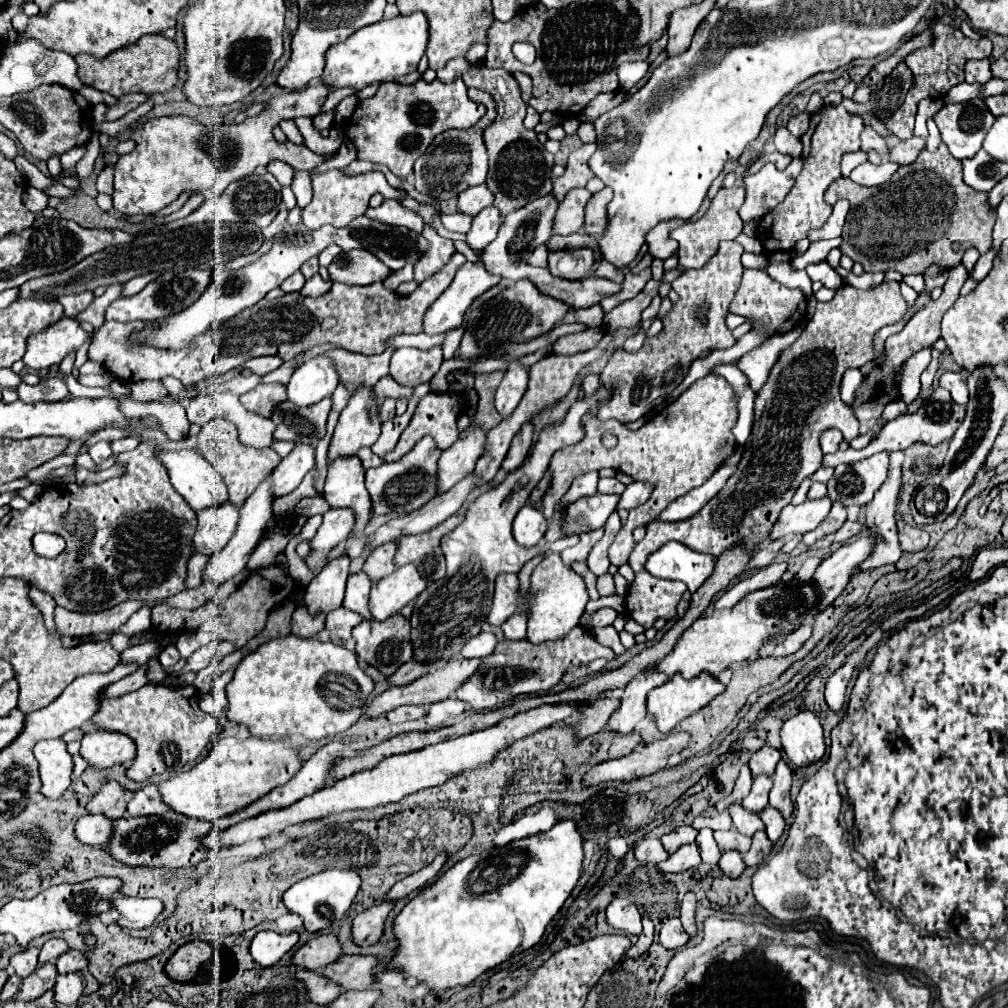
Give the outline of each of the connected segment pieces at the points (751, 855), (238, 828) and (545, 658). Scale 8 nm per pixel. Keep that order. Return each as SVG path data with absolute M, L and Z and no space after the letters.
M757 832L753 836L753 844L751 844L751 850L743 854L743 862L747 866L759 866L767 860L769 852L771 852L773 844L767 840L767 834L765 832Z
M545 704L541 708L533 708L529 712L521 712L513 718L505 718L499 724L481 730L481 732L473 732L469 736L461 736L461 738L449 738L443 740L439 744L433 746L425 746L421 750L413 750L409 754L397 754L397 756L389 756L385 758L381 764L377 764L371 770L361 770L355 772L347 778L337 780L335 784L329 784L321 790L317 790L311 796L301 798L297 804L291 804L287 808L277 808L277 810L267 810L255 818L249 818L245 822L239 822L235 826L229 828L213 828L203 840L201 844L209 850L221 850L227 846L237 846L243 844L247 840L253 838L267 838L271 834L279 834L283 832L283 828L287 826L295 826L295 824L303 824L307 820L317 820L317 818L325 818L329 814L337 814L343 810L357 810L357 808L377 808L389 802L397 802L403 796L409 796L413 792L419 792L423 788L429 786L437 786L443 784L445 780L449 780L449 776L455 776L457 772L463 772L465 768L477 768L477 764L487 764L489 760L493 760L495 752L501 748L507 748L509 744L513 744L515 740L521 740L541 728L549 728L555 722L563 722L567 720L575 710L579 708L579 704Z
M575 626L573 632L569 632L559 640L547 640L541 644L529 644L529 640L505 638L495 646L493 654L481 660L477 672L457 688L455 698L467 702L473 710L495 710L509 704L517 696L551 690L555 684L559 684L561 676L569 666L581 666L595 658L613 660L615 654L611 648L601 646L593 638L593 634L589 630L583 630L581 626Z

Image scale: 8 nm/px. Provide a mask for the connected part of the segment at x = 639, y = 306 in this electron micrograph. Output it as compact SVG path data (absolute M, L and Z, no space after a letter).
M649 280L647 286L635 298L619 304L603 318L607 332L615 332L619 328L635 328L641 322L641 312L649 306L653 294L657 294L657 282Z

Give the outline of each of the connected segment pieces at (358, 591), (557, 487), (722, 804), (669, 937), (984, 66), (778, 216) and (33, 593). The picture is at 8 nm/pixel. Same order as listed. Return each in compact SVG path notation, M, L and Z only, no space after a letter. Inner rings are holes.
M363 572L351 574L349 580L347 580L347 590L345 590L343 606L347 610L353 610L353 612L361 614L363 618L371 618L371 612L367 608L369 590L371 590L371 580Z
M705 376L691 384L675 402L671 402L665 410L653 416L645 426L639 430L629 430L625 424L617 420L601 422L595 416L585 418L585 438L561 452L555 452L549 472L553 476L551 488L543 498L543 514L549 520L553 516L555 504L565 496L571 482L587 474L591 470L599 472L599 468L613 468L617 472L629 474L633 480L645 480L655 486L651 498L629 512L627 524L619 530L615 542L608 550L611 564L620 567L628 562L635 540L631 532L637 526L645 526L653 522L659 512L663 512L673 500L687 494L689 490L707 482L713 472L727 460L727 456L735 450L735 436L733 426L737 422L737 396L733 388L721 376ZM611 432L617 436L617 444L613 448L605 448L601 436Z
M743 766L743 768L741 768L741 774L739 774L739 778L737 778L737 782L735 782L733 792L731 792L729 796L725 796L723 800L719 800L719 802L715 804L715 808L717 808L717 810L725 810L729 804L733 804L733 802L741 802L741 800L749 794L751 780L753 780L751 770L749 770L747 766Z
M671 918L663 924L659 940L667 950L677 950L689 942L689 934L683 930L679 918Z
M969 60L965 64L965 80L967 82L977 82L983 84L991 78L991 70L989 70L989 60Z
M841 104L823 106L817 114L811 114L811 122L815 122L815 130L801 138L805 144L801 176L797 176L789 196L759 222L757 231L761 228L765 230L761 239L766 254L771 254L773 250L789 252L797 240L807 236L811 228L821 228L827 222L831 216L831 206L825 204L823 194L831 182L841 178L841 156L845 152L859 150L859 134L865 124L859 116L851 116Z
M31 586L31 588L29 588L29 600L31 600L33 606L39 608L39 612L43 612L43 618L47 629L51 632L56 632L54 623L55 602L51 600L51 596L45 594L45 592L41 592L39 588Z

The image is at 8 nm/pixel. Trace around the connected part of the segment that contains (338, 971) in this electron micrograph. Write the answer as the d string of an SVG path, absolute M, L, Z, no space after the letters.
M339 956L319 974L339 984L343 990L369 990L373 986L373 970L381 964L375 956Z

